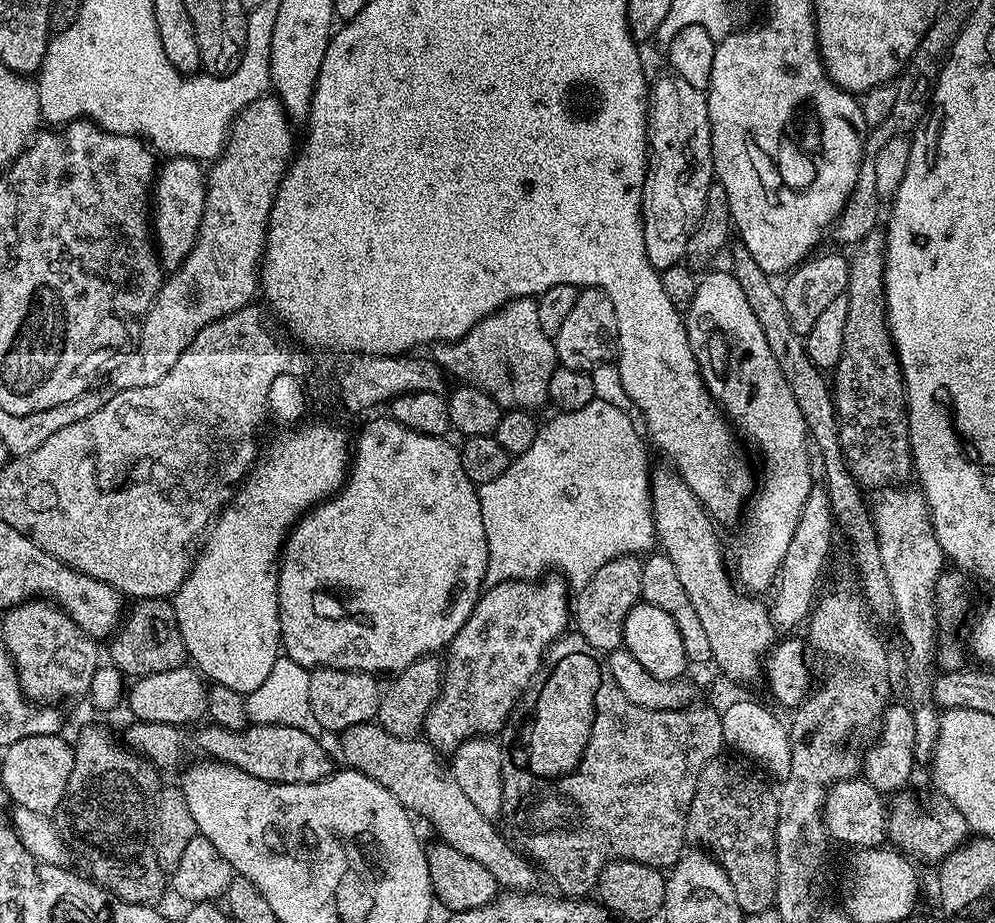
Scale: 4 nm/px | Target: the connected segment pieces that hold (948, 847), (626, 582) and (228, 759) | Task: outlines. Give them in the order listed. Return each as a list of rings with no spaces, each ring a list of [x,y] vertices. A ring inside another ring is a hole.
[[[907,792],[897,793],[888,806],[887,839],[905,855],[926,862],[941,863],[970,836],[971,828],[962,812],[949,800],[939,799],[934,810],[925,812],[919,800]]]
[[[636,554],[614,558],[610,562],[606,562],[606,566],[599,568],[598,571],[594,573],[594,578],[590,578],[590,582],[586,582],[586,586],[575,593],[575,631],[582,638],[586,638],[586,642],[590,642],[590,646],[594,646],[601,654],[613,652],[613,650],[621,647],[624,643],[624,623],[626,622],[626,614],[630,614],[630,610],[635,604],[641,603],[640,591],[642,590],[643,565],[644,560]]]
[[[254,724],[242,730],[232,730],[219,726],[207,726],[196,732],[196,748],[205,757],[220,760],[224,764],[234,766],[238,770],[246,770],[246,774],[254,774],[254,778],[262,778],[275,784],[309,784],[318,782],[332,775],[334,765],[328,752],[319,743],[317,737],[306,734],[306,730],[294,730],[294,726],[278,726],[277,724]]]

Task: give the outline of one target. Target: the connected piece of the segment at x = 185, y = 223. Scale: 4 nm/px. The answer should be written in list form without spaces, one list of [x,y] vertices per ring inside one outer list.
[[[173,156],[159,165],[150,197],[150,223],[154,229],[154,243],[160,262],[165,269],[179,268],[190,254],[198,238],[202,214],[206,210],[207,189],[206,172],[201,161],[191,160],[189,156]]]

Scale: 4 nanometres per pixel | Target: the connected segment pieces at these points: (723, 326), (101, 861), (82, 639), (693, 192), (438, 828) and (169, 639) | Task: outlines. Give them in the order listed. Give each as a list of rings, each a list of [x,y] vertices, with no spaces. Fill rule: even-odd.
[[[713,272],[699,277],[696,293],[694,294],[694,302],[691,308],[686,312],[686,323],[688,326],[688,341],[692,347],[692,353],[696,359],[696,365],[700,367],[700,376],[704,380],[704,384],[708,387],[708,393],[712,395],[712,399],[716,401],[721,413],[725,417],[730,418],[731,423],[735,425],[740,432],[748,440],[753,440],[760,447],[760,452],[764,455],[764,477],[759,477],[758,487],[755,489],[754,495],[751,497],[750,503],[747,505],[746,511],[742,516],[740,528],[740,545],[736,548],[736,572],[734,568],[734,576],[738,581],[741,589],[747,590],[752,594],[764,594],[773,587],[776,572],[780,569],[782,558],[786,558],[786,546],[790,546],[790,538],[794,538],[794,526],[798,526],[798,514],[802,510],[802,506],[806,502],[806,498],[810,494],[810,490],[814,487],[814,479],[811,475],[810,459],[810,444],[806,422],[803,420],[802,411],[798,408],[798,402],[795,401],[794,394],[791,393],[791,388],[787,384],[786,378],[783,377],[782,370],[778,368],[778,364],[774,360],[774,355],[770,352],[770,348],[766,344],[766,337],[763,333],[762,326],[758,324],[758,320],[754,316],[754,311],[750,310],[750,305],[746,302],[745,293],[738,284],[738,279],[729,272]]]
[[[96,724],[82,729],[80,737],[74,740],[74,766],[70,770],[70,782],[66,782],[62,805],[63,827],[72,831],[77,846],[92,863],[91,879],[108,888],[119,900],[152,906],[164,888],[166,892],[166,874],[162,866],[158,866],[158,854],[154,854],[154,813],[156,797],[162,787],[161,773],[156,765],[125,746],[117,737],[116,740]]]
[[[33,598],[9,608],[3,613],[4,632],[2,639],[6,642],[8,656],[20,679],[25,696],[33,702],[60,702],[72,700],[75,696],[84,696],[98,667],[96,661],[97,641],[84,632],[69,618],[61,608],[44,598]]]
[[[675,74],[667,75],[668,76],[662,77],[657,84],[655,81],[655,83],[651,85],[648,93],[648,150],[650,153],[650,167],[648,177],[644,179],[644,245],[646,246],[648,261],[651,262],[657,270],[669,268],[684,260],[689,231],[698,226],[704,209],[708,207],[706,194],[714,182],[714,173],[712,171],[712,123],[710,122],[710,114],[708,113],[707,95],[705,95],[701,89],[690,86],[690,82],[686,82],[680,76]]]
[[[369,722],[350,726],[345,732],[339,733],[338,740],[340,740],[340,752],[344,755],[343,763],[347,767],[354,769],[355,772],[366,774],[366,778],[374,778],[378,786],[386,786],[386,790],[390,790],[390,794],[394,794],[394,798],[398,798],[398,802],[402,802],[402,806],[407,808],[413,817],[421,816],[422,819],[429,820],[433,830],[440,835],[437,837],[443,843],[454,846],[454,850],[466,854],[466,858],[474,858],[474,862],[482,862],[482,866],[486,866],[486,870],[494,874],[497,885],[501,889],[531,892],[537,887],[537,869],[519,851],[516,853],[504,841],[503,834],[492,825],[495,823],[489,817],[482,815],[478,806],[470,802],[470,798],[466,798],[466,793],[459,788],[458,782],[454,782],[449,765],[445,761],[444,764],[440,761],[441,753],[433,748],[427,739],[394,738],[394,734],[390,734],[381,724]]]
[[[171,599],[136,600],[127,609],[122,623],[111,637],[111,663],[128,678],[162,674],[181,667],[189,659],[190,644],[178,626],[178,614]]]

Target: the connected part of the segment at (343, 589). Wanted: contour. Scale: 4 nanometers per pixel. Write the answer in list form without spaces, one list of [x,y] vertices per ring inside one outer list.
[[[384,415],[384,416],[380,416],[380,417],[378,417],[378,418],[377,418],[377,420],[372,420],[372,421],[370,421],[370,422],[369,422],[369,424],[368,424],[368,425],[366,425],[366,426],[365,426],[365,428],[364,428],[364,429],[362,429],[362,430],[361,430],[361,432],[360,432],[360,437],[358,437],[358,438],[357,438],[357,440],[356,440],[356,437],[355,437],[355,440],[354,440],[354,451],[353,451],[353,452],[352,452],[352,453],[351,453],[351,456],[350,456],[350,471],[349,471],[349,473],[348,473],[348,475],[347,475],[347,477],[346,477],[346,479],[345,479],[345,482],[344,482],[344,486],[343,486],[343,488],[341,488],[341,489],[340,489],[340,491],[339,491],[339,492],[337,492],[337,493],[336,493],[336,495],[334,495],[334,496],[329,496],[329,497],[328,497],[328,499],[326,499],[326,500],[321,500],[321,501],[320,501],[320,503],[319,503],[319,504],[317,504],[317,505],[316,505],[316,507],[315,507],[315,508],[313,508],[313,509],[311,509],[311,511],[309,511],[309,512],[308,512],[308,513],[307,513],[307,514],[305,514],[305,515],[303,515],[303,516],[301,516],[301,517],[300,517],[300,519],[299,519],[299,520],[297,520],[297,522],[296,522],[296,526],[295,526],[295,529],[294,529],[294,530],[292,530],[292,531],[289,531],[289,533],[288,533],[288,535],[287,535],[287,537],[286,537],[286,543],[285,543],[285,545],[284,545],[284,547],[283,547],[283,549],[282,549],[282,555],[281,555],[281,557],[280,557],[280,577],[279,577],[279,578],[278,578],[278,598],[279,598],[279,599],[280,599],[280,639],[281,639],[281,641],[282,641],[282,652],[283,652],[283,655],[285,655],[285,656],[289,656],[289,657],[290,657],[290,659],[292,659],[292,660],[293,660],[293,661],[294,661],[294,662],[298,662],[298,663],[299,663],[299,664],[301,664],[301,665],[302,665],[302,667],[304,667],[304,668],[306,668],[306,669],[309,669],[309,670],[311,670],[311,669],[314,669],[314,668],[342,668],[342,669],[344,669],[344,670],[350,670],[350,671],[351,671],[351,672],[370,672],[370,673],[373,673],[373,674],[381,674],[381,673],[380,673],[380,672],[388,672],[388,673],[387,673],[387,674],[395,674],[395,673],[397,673],[397,672],[401,672],[401,671],[402,671],[402,670],[406,670],[406,666],[410,666],[410,662],[414,662],[414,661],[415,661],[415,660],[417,660],[417,659],[418,659],[418,658],[422,658],[422,657],[423,657],[423,656],[429,656],[429,655],[431,655],[431,654],[436,654],[436,653],[439,653],[439,652],[440,652],[440,651],[441,651],[441,650],[444,650],[444,649],[447,649],[447,647],[448,647],[448,645],[449,645],[449,644],[451,644],[451,643],[452,643],[452,640],[453,640],[453,638],[454,638],[454,637],[455,637],[455,636],[456,636],[456,635],[457,635],[457,634],[458,634],[458,630],[462,630],[462,626],[466,626],[466,618],[470,618],[470,614],[471,614],[471,613],[472,613],[472,611],[473,611],[473,610],[474,610],[474,606],[475,606],[475,605],[476,605],[476,603],[478,603],[478,601],[480,601],[480,593],[481,593],[481,591],[482,591],[482,589],[483,589],[483,588],[484,588],[484,587],[485,587],[485,583],[484,583],[484,575],[485,575],[485,574],[486,574],[486,566],[487,566],[487,565],[488,565],[488,547],[487,547],[487,546],[486,546],[486,530],[485,530],[485,529],[484,529],[484,527],[483,527],[483,526],[482,526],[482,506],[481,506],[481,505],[480,505],[480,493],[479,493],[479,491],[478,491],[478,488],[477,488],[477,485],[474,485],[474,484],[472,484],[472,483],[471,483],[471,482],[470,482],[470,478],[466,478],[466,470],[462,470],[462,458],[461,458],[461,457],[460,457],[460,449],[459,449],[459,447],[457,447],[457,445],[456,445],[456,444],[455,444],[455,443],[454,443],[454,444],[453,444],[453,445],[452,445],[452,444],[451,444],[451,442],[450,442],[450,441],[451,441],[451,439],[448,439],[448,438],[445,438],[445,437],[443,437],[443,436],[427,436],[427,435],[426,435],[426,434],[418,434],[418,433],[417,433],[417,432],[415,432],[415,431],[414,431],[414,430],[410,430],[410,429],[409,429],[409,428],[407,428],[407,427],[406,427],[406,426],[402,426],[402,425],[401,425],[401,424],[399,424],[399,422],[398,422],[398,421],[396,421],[396,420],[394,420],[394,419],[391,419],[391,418],[389,418],[389,417],[388,417],[388,416],[387,416],[387,415]]]

